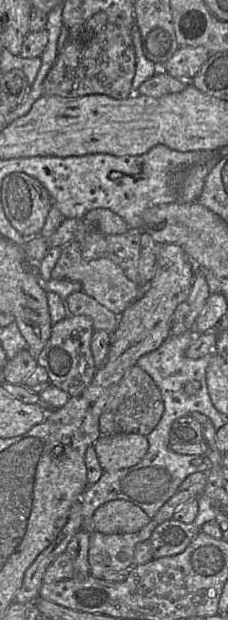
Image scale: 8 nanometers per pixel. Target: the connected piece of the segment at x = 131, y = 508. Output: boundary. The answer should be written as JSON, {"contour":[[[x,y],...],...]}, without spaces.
{"contour":[[[126,500],[106,502],[97,508],[93,516],[96,531],[104,534],[136,533],[150,520],[140,507]]]}

